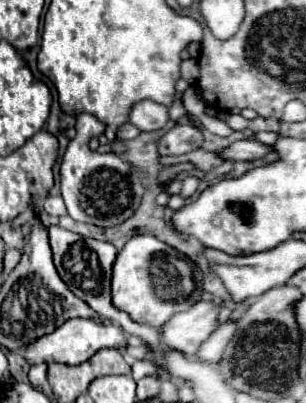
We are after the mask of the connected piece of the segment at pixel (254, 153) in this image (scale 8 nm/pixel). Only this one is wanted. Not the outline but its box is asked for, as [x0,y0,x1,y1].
[219,138,275,162]

